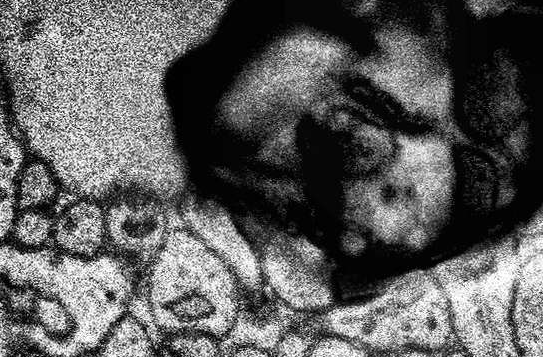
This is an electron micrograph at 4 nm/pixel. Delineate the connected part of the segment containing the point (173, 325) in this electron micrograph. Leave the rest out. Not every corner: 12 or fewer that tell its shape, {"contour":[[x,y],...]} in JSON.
{"contour":[[168,233],[147,270],[167,336],[227,336],[235,277],[193,235]]}

